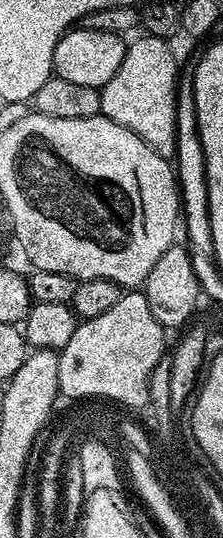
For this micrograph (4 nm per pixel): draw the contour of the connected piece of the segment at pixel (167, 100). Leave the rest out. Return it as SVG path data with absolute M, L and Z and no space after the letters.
M141 34L141 39L129 42L124 49L122 65L118 73L100 88L100 114L110 121L130 129L150 149L154 149L166 160L176 154L176 81L178 62L172 52L173 44L156 35Z

